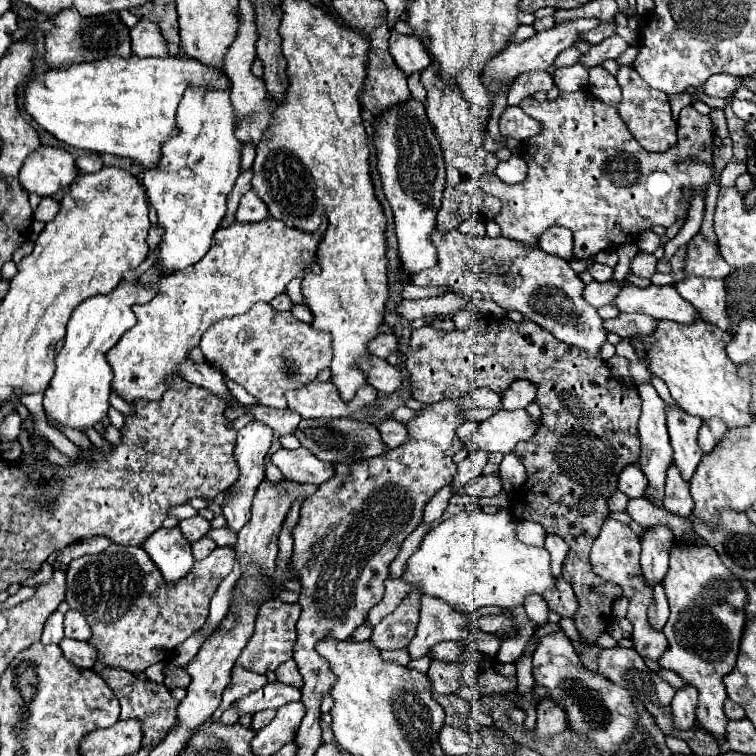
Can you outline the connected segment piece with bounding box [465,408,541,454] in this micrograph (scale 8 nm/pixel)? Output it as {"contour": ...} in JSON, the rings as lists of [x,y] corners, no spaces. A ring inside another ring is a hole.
{"contour":[[[499,410],[491,418],[479,424],[479,430],[465,446],[471,452],[471,444],[485,452],[511,452],[519,442],[531,440],[539,430],[539,420],[533,420],[527,410]]]}

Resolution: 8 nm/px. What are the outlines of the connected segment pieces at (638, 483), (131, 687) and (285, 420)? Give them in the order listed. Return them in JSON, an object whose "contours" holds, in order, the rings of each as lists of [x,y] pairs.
{"contours":[[[[627,466],[619,474],[617,488],[623,494],[627,494],[629,498],[639,498],[639,496],[643,496],[643,492],[647,488],[647,478],[643,476],[643,472],[637,466]]],[[[103,668],[103,672],[99,672],[99,676],[107,682],[107,686],[113,690],[115,698],[121,704],[121,716],[119,718],[137,718],[143,726],[143,746],[141,748],[155,748],[159,742],[163,742],[163,738],[167,736],[167,732],[171,732],[171,728],[177,724],[177,706],[179,700],[175,700],[171,696],[171,692],[167,690],[165,684],[155,684],[151,680],[139,680],[135,678],[131,672],[123,672],[121,668]]],[[[261,404],[247,408],[247,414],[253,414],[255,420],[269,426],[275,432],[275,436],[291,434],[291,428],[295,428],[295,424],[299,424],[299,420],[301,420],[299,412],[295,412],[291,408],[277,410],[277,408],[269,408],[269,406],[261,406]]]]}

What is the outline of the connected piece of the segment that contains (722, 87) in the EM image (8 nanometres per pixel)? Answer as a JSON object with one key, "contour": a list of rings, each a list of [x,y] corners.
{"contour":[[[715,74],[703,84],[703,92],[713,98],[727,98],[735,90],[735,84],[737,84],[737,78]]]}

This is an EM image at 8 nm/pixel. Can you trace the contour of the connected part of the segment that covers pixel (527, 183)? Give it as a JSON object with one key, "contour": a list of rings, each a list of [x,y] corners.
{"contour":[[[579,90],[579,92],[561,92],[559,94],[559,98],[557,100],[553,100],[553,102],[537,102],[535,98],[525,98],[521,104],[519,104],[519,108],[525,112],[525,114],[529,114],[531,118],[535,118],[537,122],[541,122],[541,132],[537,134],[537,136],[533,136],[533,138],[527,138],[525,142],[523,142],[523,146],[521,146],[521,156],[525,158],[525,162],[527,162],[527,166],[529,166],[529,174],[527,174],[527,178],[521,182],[521,184],[505,184],[505,182],[501,182],[495,174],[483,174],[481,178],[479,178],[479,188],[483,190],[483,192],[487,192],[487,194],[491,194],[491,196],[495,196],[495,198],[499,198],[501,200],[501,210],[499,210],[499,216],[495,216],[495,222],[499,222],[499,228],[501,228],[501,234],[503,236],[509,236],[511,240],[517,240],[517,242],[523,242],[525,246],[535,246],[537,244],[537,238],[549,228],[549,226],[565,226],[565,228],[569,228],[571,232],[573,232],[573,240],[575,240],[575,260],[579,260],[579,258],[591,258],[591,256],[595,256],[595,254],[599,254],[599,252],[605,252],[605,250],[617,250],[619,246],[623,246],[623,244],[633,244],[635,240],[637,240],[637,234],[641,234],[641,232],[645,232],[645,230],[649,230],[651,226],[657,226],[657,224],[661,224],[661,226],[665,226],[665,228],[669,228],[673,222],[675,222],[675,218],[677,216],[687,216],[687,210],[689,210],[689,204],[687,204],[687,200],[685,200],[685,196],[683,196],[683,188],[687,186],[687,188],[691,188],[691,198],[697,194],[697,190],[701,190],[703,186],[709,186],[711,184],[711,180],[713,180],[713,160],[711,160],[711,156],[713,156],[713,126],[711,126],[711,120],[709,120],[709,116],[703,116],[703,114],[699,114],[695,108],[683,108],[681,110],[681,114],[679,114],[679,142],[677,142],[677,146],[675,148],[669,148],[667,152],[663,152],[663,154],[651,154],[651,152],[647,152],[647,150],[643,150],[639,144],[637,144],[637,140],[631,136],[631,132],[627,132],[627,128],[623,128],[623,120],[619,120],[619,114],[617,114],[617,108],[615,106],[607,106],[607,104],[603,104],[603,102],[599,102],[597,98],[593,98],[587,90]]]}

